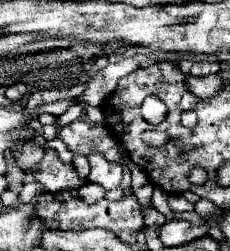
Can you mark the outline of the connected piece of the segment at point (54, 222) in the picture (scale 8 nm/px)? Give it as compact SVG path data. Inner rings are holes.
M58 192L58 194L44 194L40 196L38 204L36 204L36 214L44 220L44 224L52 230L72 230L72 232L80 232L80 230L88 230L88 228L104 228L110 230L114 234L122 234L122 232L138 232L144 226L144 214L142 214L142 206L136 200L134 194L118 200L118 202L110 202L110 200L100 200L92 206L88 206L82 198L74 198L70 192Z

